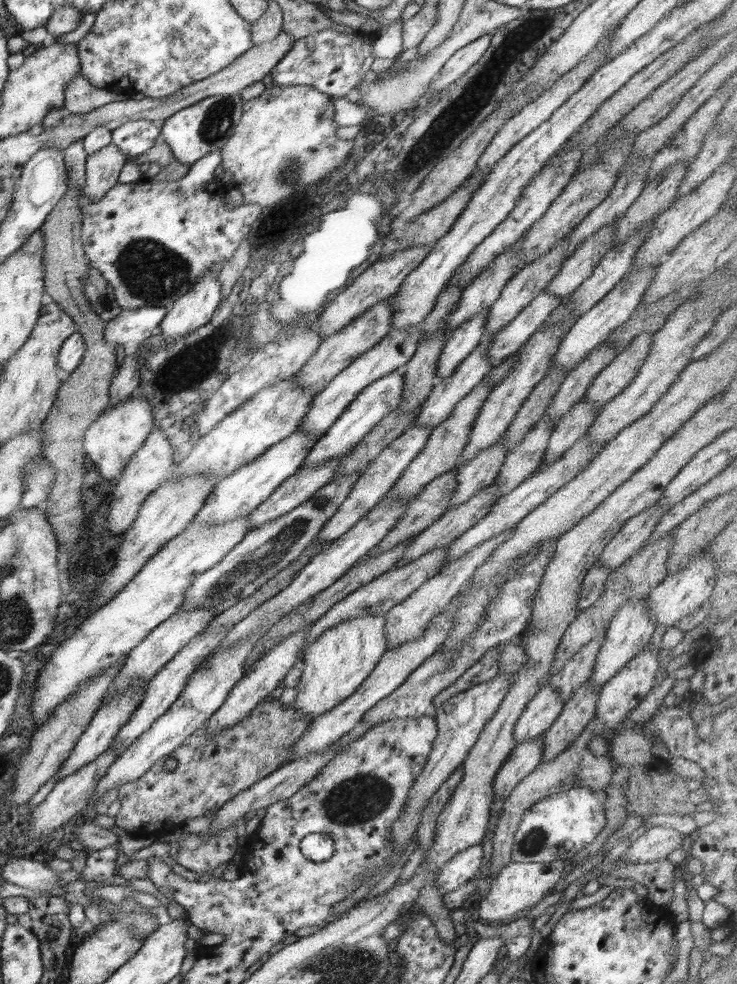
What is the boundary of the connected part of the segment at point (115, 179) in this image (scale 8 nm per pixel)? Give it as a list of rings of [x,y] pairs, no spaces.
[[[106,145],[98,152],[87,156],[85,162],[86,184],[81,192],[98,201],[118,185],[122,167],[127,163],[128,157],[122,154],[117,146]]]

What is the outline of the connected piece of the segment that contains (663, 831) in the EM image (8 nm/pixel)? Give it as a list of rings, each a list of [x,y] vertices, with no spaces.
[[[650,827],[631,843],[627,850],[627,861],[649,863],[667,859],[668,854],[682,847],[682,835],[670,827]]]

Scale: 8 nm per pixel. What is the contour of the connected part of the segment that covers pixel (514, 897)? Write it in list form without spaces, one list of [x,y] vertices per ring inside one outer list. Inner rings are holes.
[[[565,859],[552,862],[523,863],[514,862],[505,866],[491,882],[489,893],[481,897],[478,904],[479,920],[484,922],[498,922],[510,918],[530,906],[535,906],[546,897],[561,879]]]

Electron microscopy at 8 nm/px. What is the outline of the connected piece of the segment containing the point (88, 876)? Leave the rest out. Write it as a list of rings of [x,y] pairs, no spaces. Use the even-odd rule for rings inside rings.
[[[117,845],[109,846],[108,848],[90,851],[86,857],[86,865],[80,873],[81,879],[87,882],[92,880],[102,882],[107,881],[106,884],[116,884],[117,880],[114,874],[114,867],[118,858]]]

